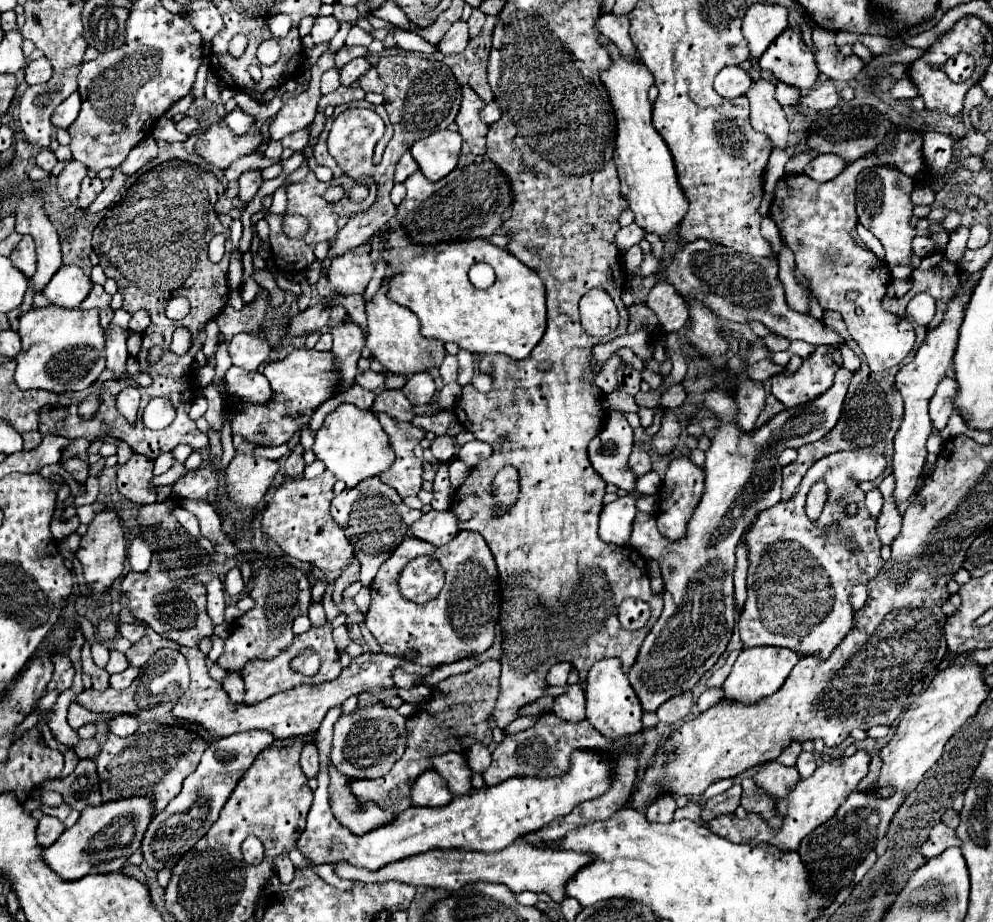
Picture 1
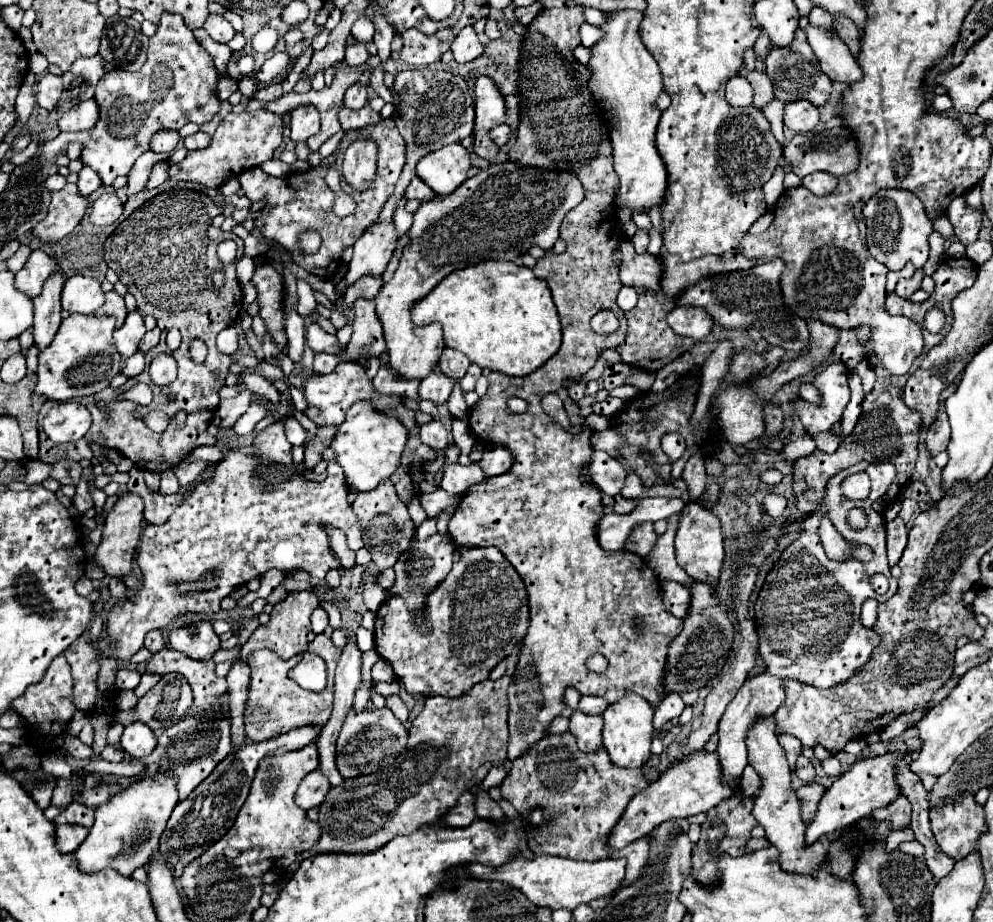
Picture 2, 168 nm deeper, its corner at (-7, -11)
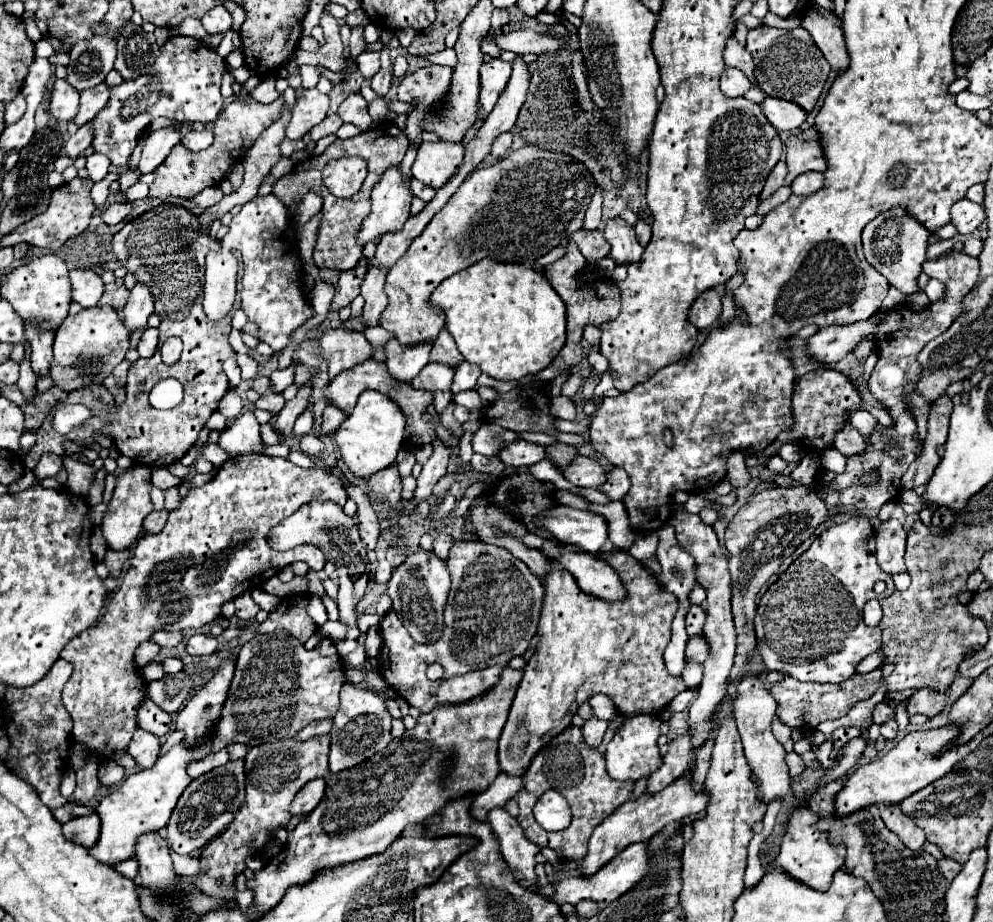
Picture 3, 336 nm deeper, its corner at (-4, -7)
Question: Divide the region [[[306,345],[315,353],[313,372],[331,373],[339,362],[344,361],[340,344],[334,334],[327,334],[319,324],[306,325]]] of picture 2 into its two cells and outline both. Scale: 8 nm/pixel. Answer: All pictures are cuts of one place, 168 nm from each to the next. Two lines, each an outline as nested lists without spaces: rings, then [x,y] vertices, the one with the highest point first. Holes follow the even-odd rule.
[[[313,322],[306,325],[306,345],[314,353],[328,352],[328,354],[341,355],[342,350],[334,334],[327,334],[319,324]]]
[[[328,352],[315,353],[313,372],[318,374],[331,373],[339,362],[344,361],[343,355],[328,354]]]

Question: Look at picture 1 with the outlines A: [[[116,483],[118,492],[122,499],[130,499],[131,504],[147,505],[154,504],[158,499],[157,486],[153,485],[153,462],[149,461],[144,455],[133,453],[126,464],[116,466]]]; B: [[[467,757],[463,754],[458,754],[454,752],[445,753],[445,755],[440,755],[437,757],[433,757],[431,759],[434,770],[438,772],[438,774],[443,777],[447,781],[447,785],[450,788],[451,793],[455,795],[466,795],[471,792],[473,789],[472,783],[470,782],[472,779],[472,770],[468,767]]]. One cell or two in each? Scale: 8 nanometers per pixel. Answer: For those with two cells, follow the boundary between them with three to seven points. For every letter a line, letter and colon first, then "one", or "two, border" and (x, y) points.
A: one
B: one

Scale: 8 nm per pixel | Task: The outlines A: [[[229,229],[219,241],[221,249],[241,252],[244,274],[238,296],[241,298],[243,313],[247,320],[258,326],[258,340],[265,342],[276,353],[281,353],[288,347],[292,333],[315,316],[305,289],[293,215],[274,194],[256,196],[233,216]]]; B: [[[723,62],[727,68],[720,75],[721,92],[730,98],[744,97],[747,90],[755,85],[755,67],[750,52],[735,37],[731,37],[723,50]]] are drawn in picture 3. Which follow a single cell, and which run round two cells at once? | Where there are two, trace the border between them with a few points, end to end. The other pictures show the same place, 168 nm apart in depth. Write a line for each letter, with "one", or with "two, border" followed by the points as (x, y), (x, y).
A: one
B: two, border (727, 67), (737, 67), (752, 85)

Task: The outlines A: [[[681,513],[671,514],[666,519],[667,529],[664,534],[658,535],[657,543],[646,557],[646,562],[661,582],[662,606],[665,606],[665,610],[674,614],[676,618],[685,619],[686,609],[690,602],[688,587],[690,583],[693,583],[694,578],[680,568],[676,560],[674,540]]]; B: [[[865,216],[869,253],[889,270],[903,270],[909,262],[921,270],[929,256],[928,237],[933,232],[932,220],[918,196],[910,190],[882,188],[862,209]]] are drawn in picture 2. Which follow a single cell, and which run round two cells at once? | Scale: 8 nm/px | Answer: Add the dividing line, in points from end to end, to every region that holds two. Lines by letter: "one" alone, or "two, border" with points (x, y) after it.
A: two, border (661, 582), (664, 579), (671, 579), (679, 581), (687, 587)
B: one

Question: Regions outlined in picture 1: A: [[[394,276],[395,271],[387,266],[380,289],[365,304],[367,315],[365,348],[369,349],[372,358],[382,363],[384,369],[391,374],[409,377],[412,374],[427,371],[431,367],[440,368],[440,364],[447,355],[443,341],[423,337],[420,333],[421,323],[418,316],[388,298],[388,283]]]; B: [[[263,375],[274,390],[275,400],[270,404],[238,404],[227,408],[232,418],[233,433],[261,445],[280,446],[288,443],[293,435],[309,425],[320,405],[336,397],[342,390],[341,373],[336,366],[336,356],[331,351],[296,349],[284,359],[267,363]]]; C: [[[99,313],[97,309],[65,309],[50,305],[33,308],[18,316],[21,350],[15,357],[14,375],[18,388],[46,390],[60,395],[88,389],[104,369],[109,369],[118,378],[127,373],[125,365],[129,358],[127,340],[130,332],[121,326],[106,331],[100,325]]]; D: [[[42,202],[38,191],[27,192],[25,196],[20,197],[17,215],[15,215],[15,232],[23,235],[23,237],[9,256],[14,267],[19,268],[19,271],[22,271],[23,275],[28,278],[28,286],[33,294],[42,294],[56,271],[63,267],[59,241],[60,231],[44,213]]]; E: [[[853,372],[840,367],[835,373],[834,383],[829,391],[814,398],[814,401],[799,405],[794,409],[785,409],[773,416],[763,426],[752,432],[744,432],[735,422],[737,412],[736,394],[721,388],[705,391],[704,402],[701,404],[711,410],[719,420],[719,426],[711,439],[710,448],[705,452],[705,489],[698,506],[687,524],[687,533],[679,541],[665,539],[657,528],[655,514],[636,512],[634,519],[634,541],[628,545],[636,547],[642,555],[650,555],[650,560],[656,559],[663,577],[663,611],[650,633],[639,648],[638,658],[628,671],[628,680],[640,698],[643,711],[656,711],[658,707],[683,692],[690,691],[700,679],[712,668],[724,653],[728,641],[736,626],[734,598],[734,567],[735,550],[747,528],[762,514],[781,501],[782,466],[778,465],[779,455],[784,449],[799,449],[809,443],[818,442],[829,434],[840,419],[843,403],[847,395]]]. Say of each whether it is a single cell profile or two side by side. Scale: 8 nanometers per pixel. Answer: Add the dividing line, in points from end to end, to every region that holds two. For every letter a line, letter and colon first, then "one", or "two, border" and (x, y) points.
A: one
B: one
C: two, border (106, 331), (104, 336), (105, 368)
D: two, border (23, 235), (28, 234), (35, 246), (36, 266), (29, 280)
E: one

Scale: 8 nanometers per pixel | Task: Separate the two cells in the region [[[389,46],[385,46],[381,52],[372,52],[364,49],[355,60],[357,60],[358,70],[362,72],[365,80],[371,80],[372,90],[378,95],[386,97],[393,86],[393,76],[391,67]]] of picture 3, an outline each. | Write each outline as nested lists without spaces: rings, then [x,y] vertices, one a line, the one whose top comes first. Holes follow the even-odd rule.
[[[385,46],[380,53],[381,58],[381,68],[373,78],[371,78],[372,90],[378,95],[386,97],[393,86],[393,76],[391,67],[393,66],[392,59],[390,59],[390,50],[389,46]]]
[[[364,49],[355,60],[357,60],[358,70],[362,72],[365,80],[371,80],[380,71],[381,58],[378,52]]]

